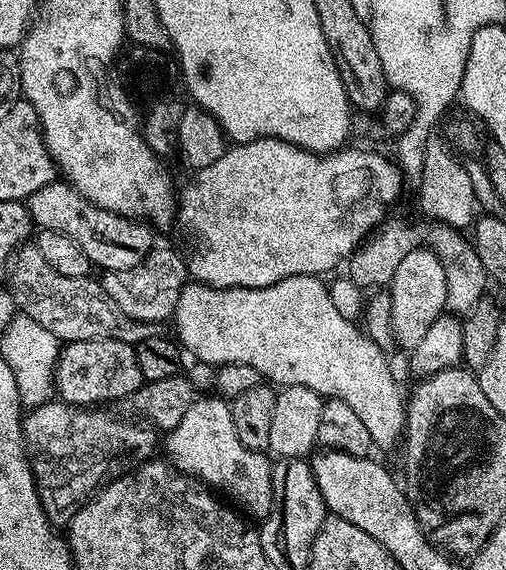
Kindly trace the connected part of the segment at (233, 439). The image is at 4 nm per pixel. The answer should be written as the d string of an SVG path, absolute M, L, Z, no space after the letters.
M209 395L203 400L202 397L193 400L180 422L165 433L165 455L179 472L186 473L223 497L231 496L226 498L239 509L246 508L247 517L265 517L276 499L276 476L270 473L271 457L265 451L244 446L230 422L229 403L217 395Z

